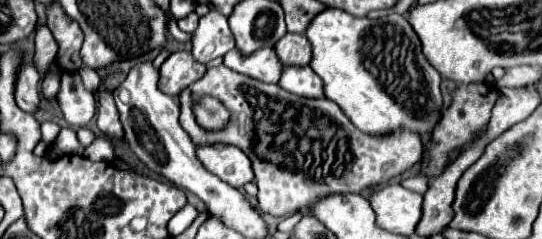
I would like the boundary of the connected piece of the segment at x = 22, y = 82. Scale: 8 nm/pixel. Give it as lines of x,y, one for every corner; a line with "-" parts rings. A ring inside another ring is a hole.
24,64
16,80
16,104
20,110
28,114
34,114
38,110
40,106
38,84
40,84
40,74
36,72
36,68
32,68
30,64

